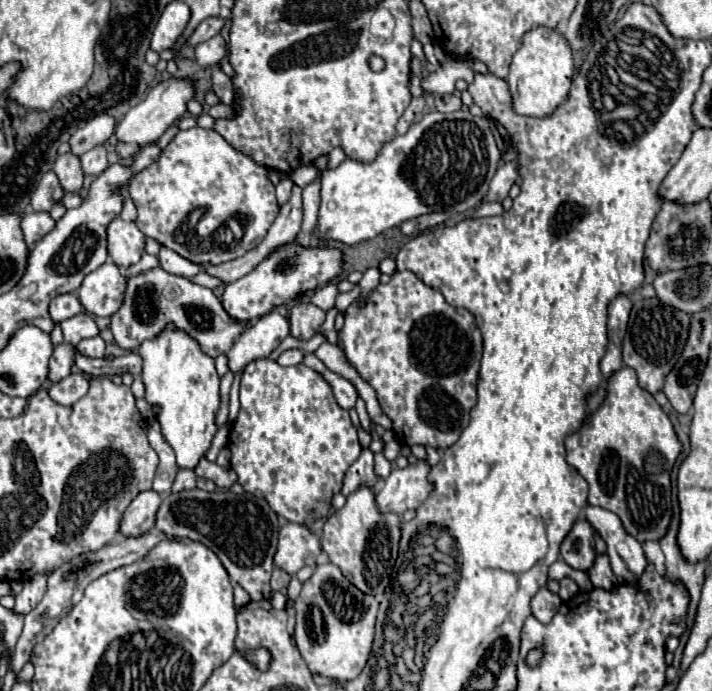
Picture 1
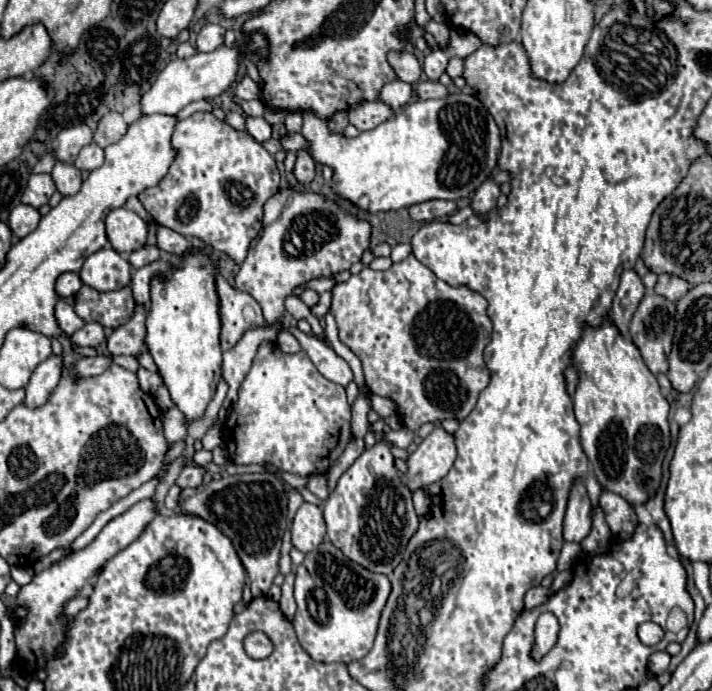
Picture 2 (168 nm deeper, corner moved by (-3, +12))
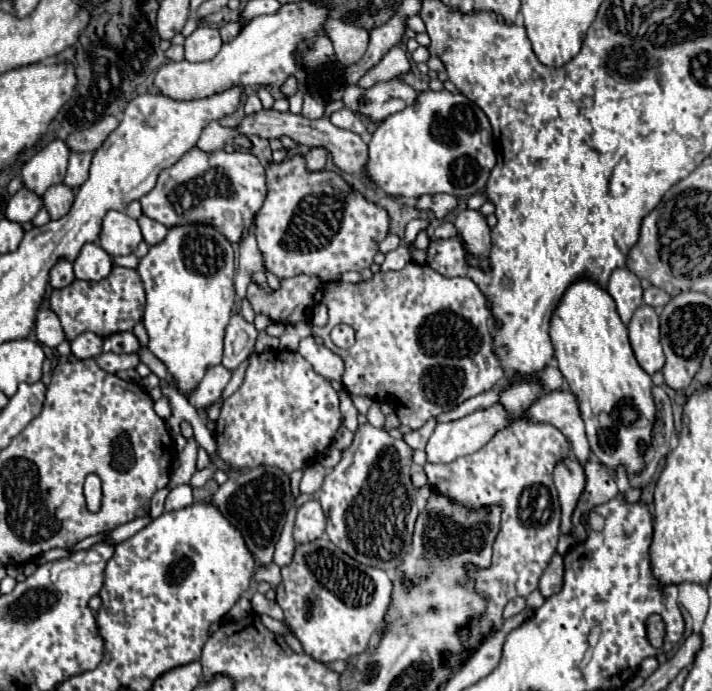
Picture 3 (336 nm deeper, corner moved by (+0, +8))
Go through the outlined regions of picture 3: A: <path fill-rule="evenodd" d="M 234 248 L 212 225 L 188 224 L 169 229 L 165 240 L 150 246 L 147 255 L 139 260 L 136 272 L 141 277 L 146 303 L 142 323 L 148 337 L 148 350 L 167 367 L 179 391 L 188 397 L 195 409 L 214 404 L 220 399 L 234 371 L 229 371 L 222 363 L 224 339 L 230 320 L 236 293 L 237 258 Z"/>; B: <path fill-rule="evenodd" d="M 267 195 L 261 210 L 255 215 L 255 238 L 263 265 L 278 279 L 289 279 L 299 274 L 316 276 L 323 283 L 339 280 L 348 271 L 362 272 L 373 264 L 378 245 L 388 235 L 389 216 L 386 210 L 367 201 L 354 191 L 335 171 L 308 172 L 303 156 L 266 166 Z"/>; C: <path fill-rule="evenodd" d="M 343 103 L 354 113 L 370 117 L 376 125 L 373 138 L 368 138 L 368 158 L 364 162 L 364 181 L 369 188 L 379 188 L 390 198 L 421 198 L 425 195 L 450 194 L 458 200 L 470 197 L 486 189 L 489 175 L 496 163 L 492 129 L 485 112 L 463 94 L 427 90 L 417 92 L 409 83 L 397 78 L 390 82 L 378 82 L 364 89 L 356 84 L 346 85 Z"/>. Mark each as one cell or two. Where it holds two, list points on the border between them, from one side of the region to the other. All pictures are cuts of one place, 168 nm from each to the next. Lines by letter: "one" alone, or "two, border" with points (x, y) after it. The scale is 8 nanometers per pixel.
A: two, border (221, 363), (210, 366), (204, 372), (197, 387), (187, 396)
B: one
C: two, border (422, 93), (413, 103), (388, 115), (376, 125)

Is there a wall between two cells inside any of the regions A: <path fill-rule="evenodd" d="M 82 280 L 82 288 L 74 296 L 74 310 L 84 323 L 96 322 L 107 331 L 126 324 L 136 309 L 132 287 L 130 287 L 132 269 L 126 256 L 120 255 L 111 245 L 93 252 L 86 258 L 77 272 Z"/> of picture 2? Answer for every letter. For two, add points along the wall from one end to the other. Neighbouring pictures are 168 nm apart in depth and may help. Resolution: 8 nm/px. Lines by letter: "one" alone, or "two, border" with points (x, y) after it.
A: two, border (83, 284), (86, 283), (99, 291), (109, 291), (128, 285)

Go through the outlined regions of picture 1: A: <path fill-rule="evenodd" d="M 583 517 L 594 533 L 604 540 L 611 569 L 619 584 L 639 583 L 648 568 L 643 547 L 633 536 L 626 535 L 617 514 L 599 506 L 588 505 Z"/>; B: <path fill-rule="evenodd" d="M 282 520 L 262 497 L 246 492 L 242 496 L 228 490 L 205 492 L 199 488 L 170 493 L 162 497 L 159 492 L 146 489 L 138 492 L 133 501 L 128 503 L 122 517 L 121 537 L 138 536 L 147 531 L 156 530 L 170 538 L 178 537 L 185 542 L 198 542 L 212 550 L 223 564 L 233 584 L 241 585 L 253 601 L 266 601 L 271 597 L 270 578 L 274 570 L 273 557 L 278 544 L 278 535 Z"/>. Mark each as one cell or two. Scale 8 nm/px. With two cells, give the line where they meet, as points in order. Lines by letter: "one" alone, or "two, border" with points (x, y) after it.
A: one
B: two, border (162, 497), (153, 521), (154, 529)

